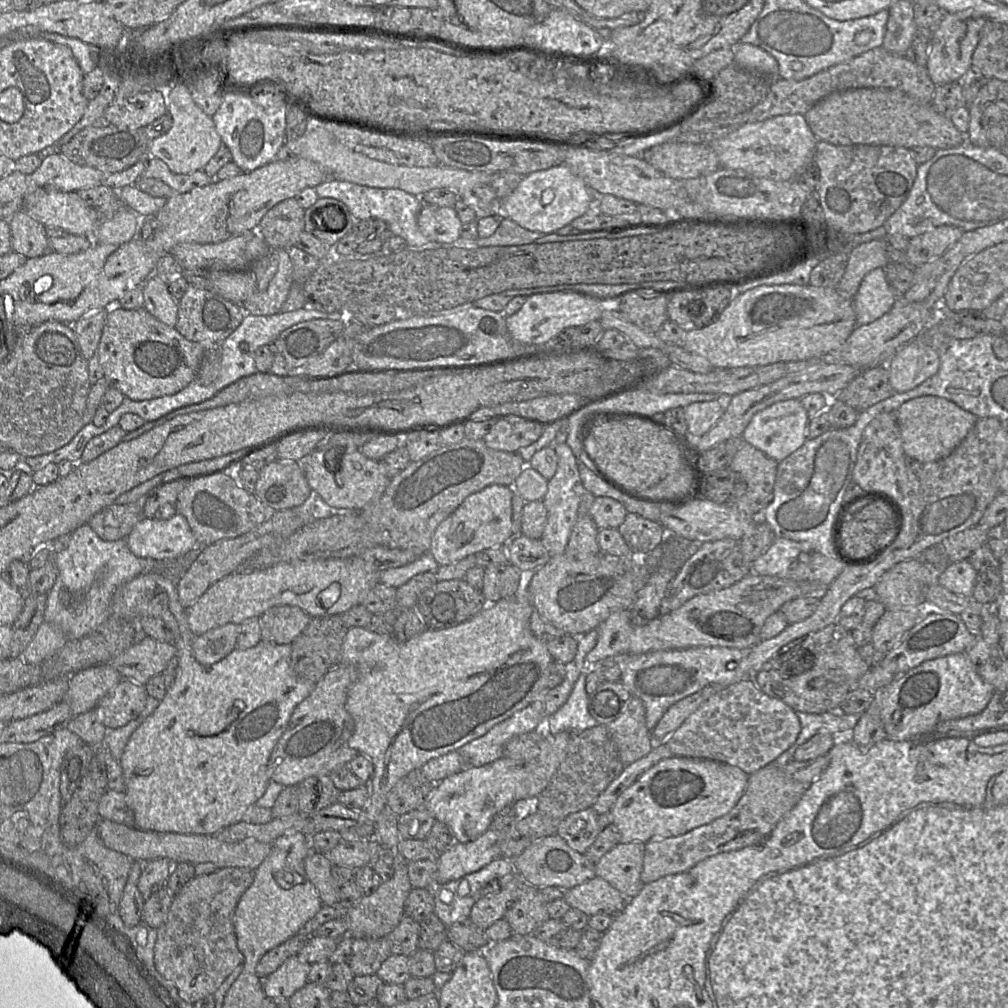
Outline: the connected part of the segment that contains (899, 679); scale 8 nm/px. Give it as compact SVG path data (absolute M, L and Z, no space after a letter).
M966 653L924 661L895 677L889 684L873 692L874 698L867 711L879 714L886 737L897 741L931 733L940 722L980 713L995 690L977 673Z

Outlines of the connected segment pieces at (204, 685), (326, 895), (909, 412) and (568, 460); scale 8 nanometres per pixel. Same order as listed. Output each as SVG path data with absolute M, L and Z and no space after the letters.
M147 572L137 575L120 586L115 591L111 601L111 615L122 621L137 621L143 616L162 619L173 632L173 644L177 650L176 656L179 660L178 674L173 686L167 690L164 699L160 701L159 706L153 714L131 735L120 759L126 786L125 794L127 804L134 813L134 826L143 831L216 835L222 829L244 820L248 810L263 796L268 787L271 780L268 775L270 755L277 741L284 733L295 707L308 697L316 687L315 682L300 679L291 670L291 644L278 645L261 640L252 648L240 649L236 647L228 656L212 665L200 664L193 655L192 643L195 636L189 628L186 609L179 602L176 582L159 572Z
M315 850L305 859L306 874L317 889L323 905L332 905L339 901L339 888L332 878L332 866L327 855Z
M920 396L903 403L895 411L903 450L922 463L947 457L974 427L978 417L943 397Z
M566 443L553 444L553 449L558 458L555 475L548 481L547 492L542 499L547 510L547 522L540 538L550 558L565 553L568 539L578 518L580 498L586 491L582 485L577 458Z

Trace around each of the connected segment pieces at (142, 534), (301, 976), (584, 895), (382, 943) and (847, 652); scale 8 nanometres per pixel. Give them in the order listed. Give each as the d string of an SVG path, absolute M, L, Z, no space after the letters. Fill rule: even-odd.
M178 512L168 520L143 518L125 540L135 556L156 561L174 560L198 546L186 518Z
M298 956L287 959L276 971L262 980L264 993L270 999L289 999L308 983L311 965Z
M597 876L570 889L564 899L571 909L580 910L588 916L615 916L623 911L629 900L609 882Z
M387 937L353 938L348 965L355 976L372 975L390 955Z
M832 623L782 647L753 679L761 691L781 700L795 712L836 712L846 695L857 686L859 678L870 667L859 655L850 631L839 623ZM818 678L825 678L827 684L822 688L814 687Z

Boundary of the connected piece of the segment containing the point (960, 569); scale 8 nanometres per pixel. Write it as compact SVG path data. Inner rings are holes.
M963 559L950 563L943 571L938 572L938 582L953 593L971 596L977 574L972 564Z

